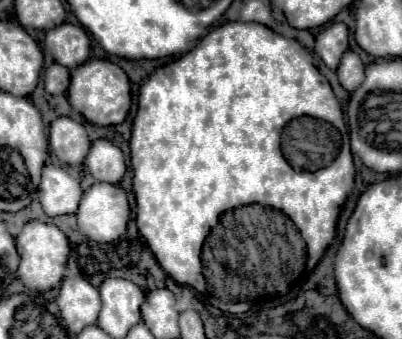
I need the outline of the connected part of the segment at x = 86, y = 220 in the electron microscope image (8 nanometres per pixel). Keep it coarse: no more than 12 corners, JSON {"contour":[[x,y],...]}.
{"contour":[[92,184],[78,228],[94,242],[126,232],[130,208],[122,186]]}

